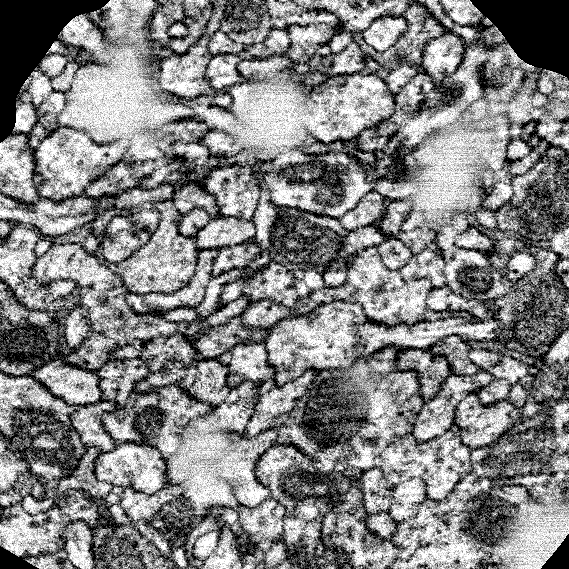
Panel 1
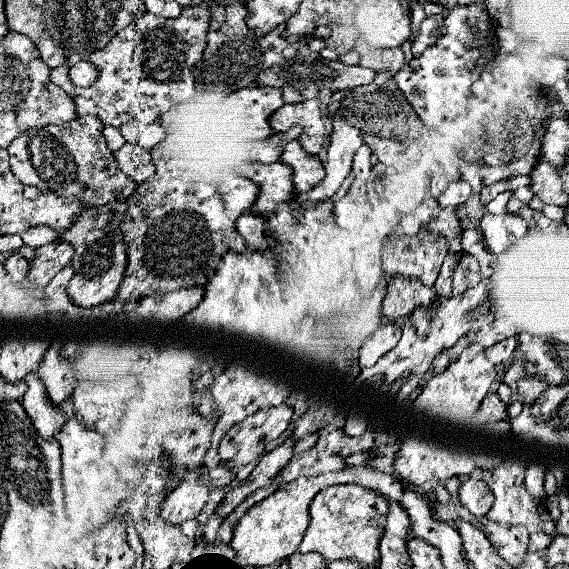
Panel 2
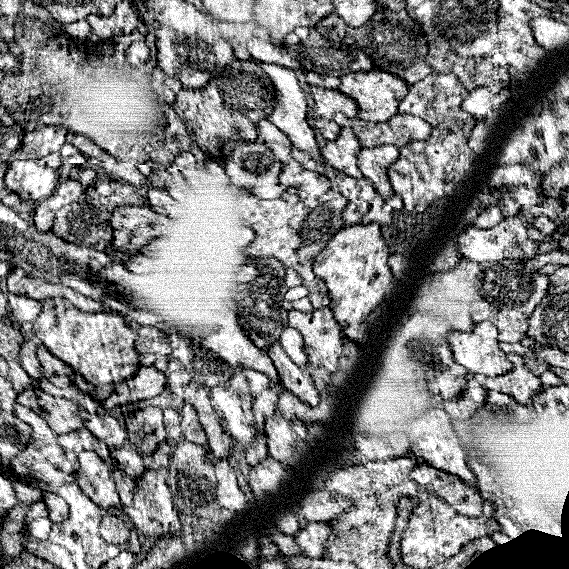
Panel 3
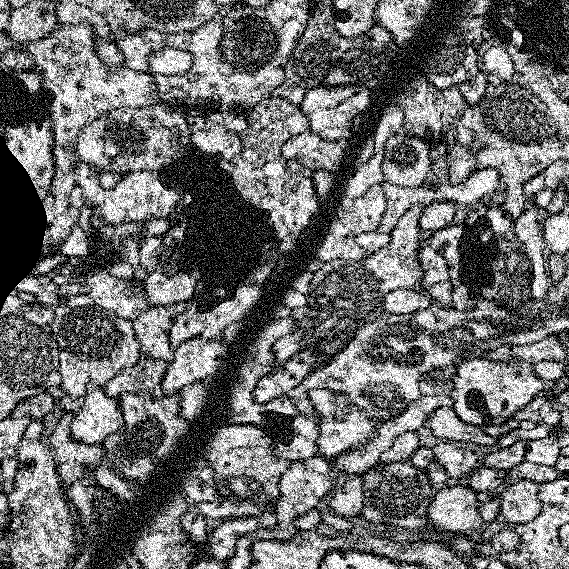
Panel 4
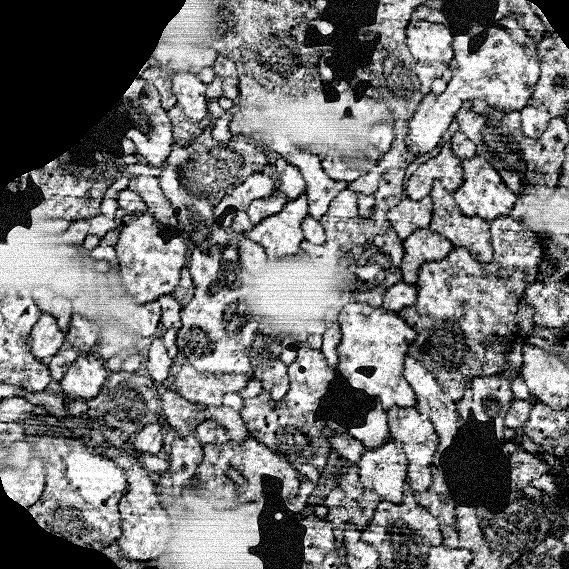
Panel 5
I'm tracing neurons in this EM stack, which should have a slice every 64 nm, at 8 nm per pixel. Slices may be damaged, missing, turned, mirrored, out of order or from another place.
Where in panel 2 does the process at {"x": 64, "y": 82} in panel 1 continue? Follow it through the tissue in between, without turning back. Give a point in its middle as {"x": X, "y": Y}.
{"x": 339, "y": 568}

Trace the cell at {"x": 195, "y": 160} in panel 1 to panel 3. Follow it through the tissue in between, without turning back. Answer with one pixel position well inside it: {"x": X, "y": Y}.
{"x": 227, "y": 494}

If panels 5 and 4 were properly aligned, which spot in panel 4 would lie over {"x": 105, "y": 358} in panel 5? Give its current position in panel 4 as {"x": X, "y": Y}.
{"x": 453, "y": 477}

